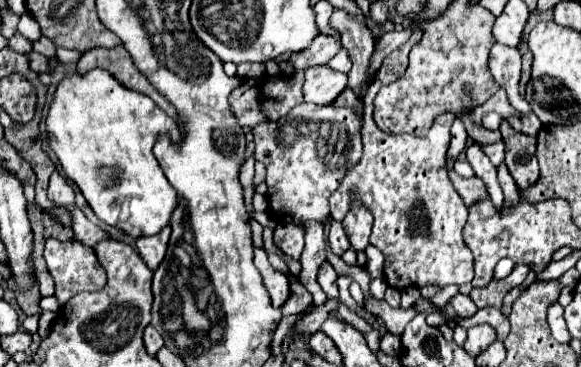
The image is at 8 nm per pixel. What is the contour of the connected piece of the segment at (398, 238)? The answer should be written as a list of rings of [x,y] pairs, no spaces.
[[[416,30],[404,46],[388,54],[368,86],[364,94],[362,160],[344,176],[338,190],[329,198],[330,217],[338,221],[345,218],[350,205],[357,200],[364,204],[364,208],[372,210],[374,226],[370,245],[384,254],[384,278],[398,290],[424,284],[466,284],[474,278],[474,256],[462,240],[468,210],[454,190],[446,168],[450,126],[456,116],[452,112],[436,116],[424,138],[412,134],[386,134],[374,124],[372,118],[372,104],[378,90],[396,78],[396,70],[398,74],[404,72],[408,52],[422,38],[422,34],[422,30]]]

